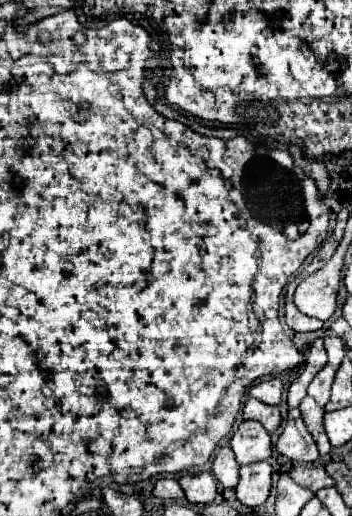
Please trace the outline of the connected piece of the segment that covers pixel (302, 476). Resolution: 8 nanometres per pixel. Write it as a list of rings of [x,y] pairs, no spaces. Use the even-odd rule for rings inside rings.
[[[313,463],[313,465],[295,465],[289,471],[289,477],[299,483],[301,487],[317,493],[323,487],[333,487],[331,477],[325,473],[325,467],[321,463]]]

